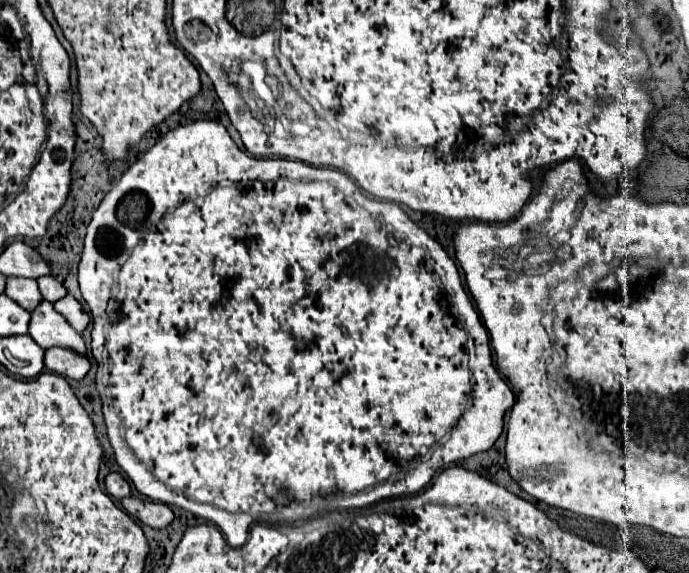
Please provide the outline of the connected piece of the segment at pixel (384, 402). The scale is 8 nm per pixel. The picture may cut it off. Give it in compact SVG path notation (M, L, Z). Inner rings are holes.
M194 121L168 131L122 175L122 179L110 189L110 193L102 199L100 207L92 215L88 233L84 237L82 259L78 265L78 281L82 297L88 303L92 315L92 355L98 363L96 389L102 397L108 439L114 449L116 463L122 467L128 479L132 479L134 487L142 495L166 505L176 505L194 513L196 517L204 517L216 523L232 547L244 545L248 527L254 521L296 523L314 515L322 515L322 511L364 507L374 501L400 495L408 495L404 497L404 505L408 505L408 509L420 509L420 505L460 505L462 493L464 489L468 489L468 477L470 483L474 483L474 477L478 475L474 471L466 471L464 467L444 469L424 493L418 491L422 491L430 483L440 467L492 449L502 433L504 413L514 405L516 395L494 367L486 329L474 303L460 283L454 261L446 255L436 239L430 237L406 215L399 204L370 195L354 179L334 167L312 167L308 163L298 163L292 159L258 159L246 155L236 147L226 127L216 121ZM220 177L228 177L228 183L220 185ZM114 283L116 301L120 302L117 310L112 293ZM470 369L474 377L474 391L470 383ZM470 397L474 397L474 403L468 411L464 411ZM328 489L336 489L336 493L344 493L344 497L324 499L320 505L320 513L316 513L318 509L308 511L304 503L298 503L312 501L312 497L320 497L320 493L328 493Z

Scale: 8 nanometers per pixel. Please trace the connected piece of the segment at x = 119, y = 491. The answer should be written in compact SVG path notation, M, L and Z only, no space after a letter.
M108 473L104 479L104 485L106 485L106 491L116 499L130 495L130 483L120 473Z

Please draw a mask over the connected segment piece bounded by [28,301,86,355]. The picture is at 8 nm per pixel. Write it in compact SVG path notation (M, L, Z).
M40 301L40 305L32 311L32 321L28 325L28 335L42 347L70 347L76 353L84 355L86 345L80 333L76 333L66 319L52 307L50 301Z

